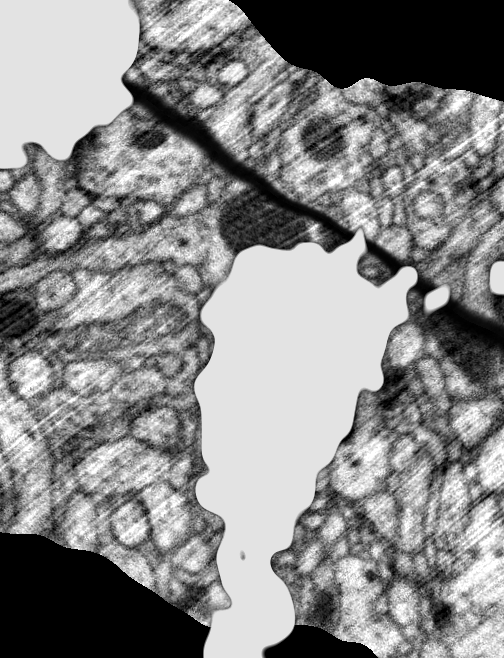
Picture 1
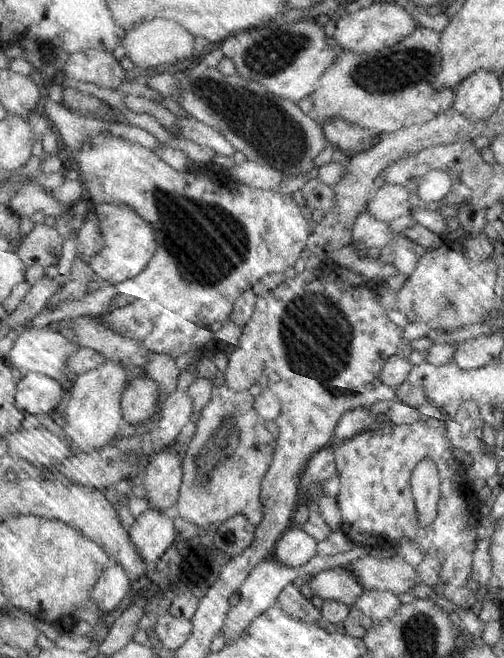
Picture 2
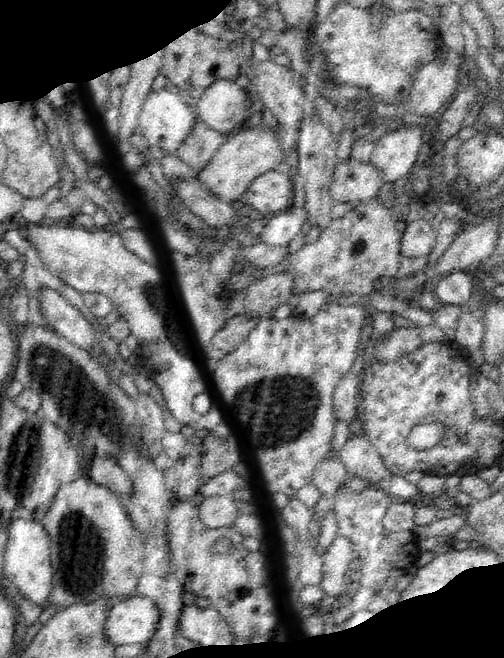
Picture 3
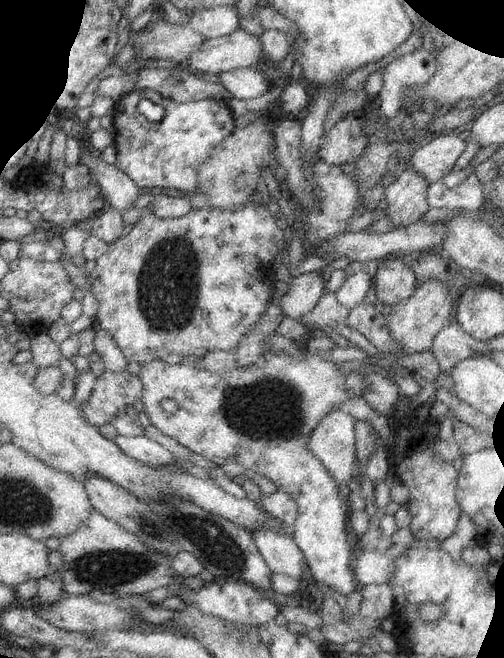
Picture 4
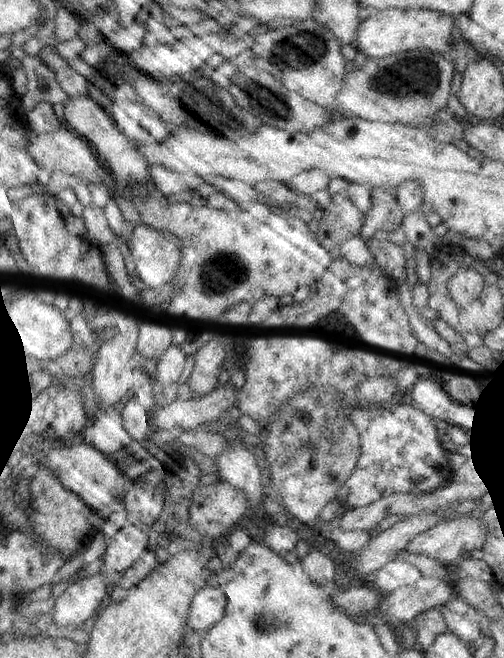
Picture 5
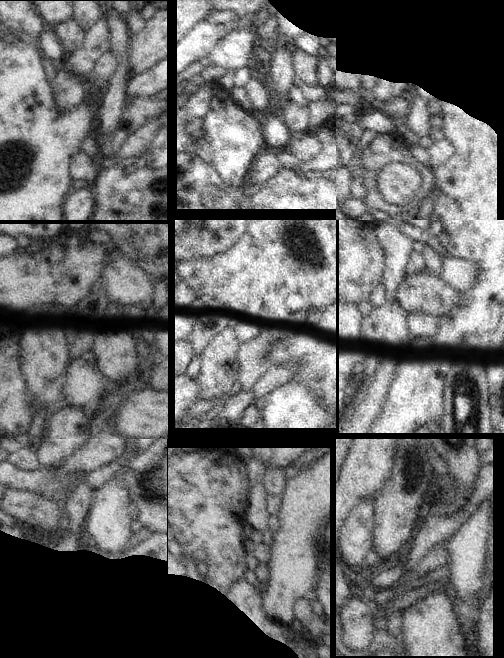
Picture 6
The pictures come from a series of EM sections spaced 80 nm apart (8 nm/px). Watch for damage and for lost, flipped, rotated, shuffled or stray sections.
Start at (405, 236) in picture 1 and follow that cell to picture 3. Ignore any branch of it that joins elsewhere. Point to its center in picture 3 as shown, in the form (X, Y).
(218, 512)

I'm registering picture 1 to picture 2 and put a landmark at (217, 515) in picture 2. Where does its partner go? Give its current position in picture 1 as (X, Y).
(67, 313)

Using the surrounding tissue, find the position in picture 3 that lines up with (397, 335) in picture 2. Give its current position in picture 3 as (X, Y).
(293, 486)

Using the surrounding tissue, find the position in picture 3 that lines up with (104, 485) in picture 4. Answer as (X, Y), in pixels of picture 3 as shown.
(108, 469)

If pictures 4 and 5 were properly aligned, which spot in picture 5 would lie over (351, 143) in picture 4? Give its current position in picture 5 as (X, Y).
(207, 506)

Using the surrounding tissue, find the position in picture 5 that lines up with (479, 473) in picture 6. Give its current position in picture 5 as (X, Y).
(231, 44)

